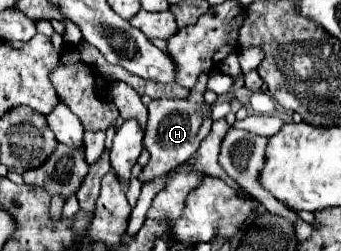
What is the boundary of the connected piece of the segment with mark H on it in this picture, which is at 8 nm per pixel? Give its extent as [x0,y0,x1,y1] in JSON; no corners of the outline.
[139,74,213,182]

